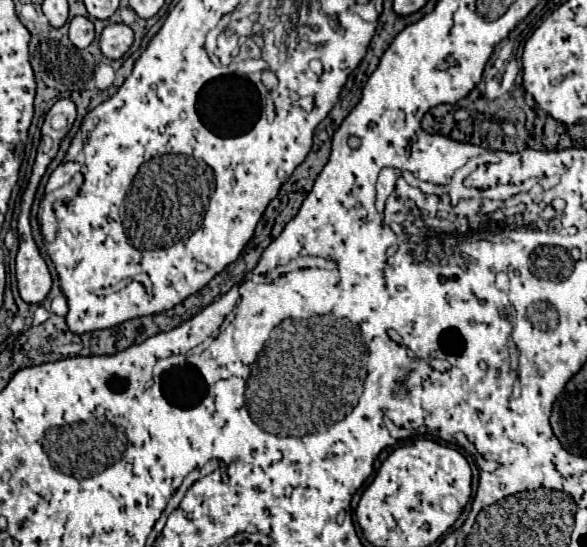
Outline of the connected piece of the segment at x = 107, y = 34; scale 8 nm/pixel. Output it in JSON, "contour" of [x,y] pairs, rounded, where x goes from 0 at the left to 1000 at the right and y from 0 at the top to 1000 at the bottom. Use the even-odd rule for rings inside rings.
{"contour":[[[213,44],[182,48],[172,62],[172,95],[189,106],[203,110],[227,80],[227,55]]]}

